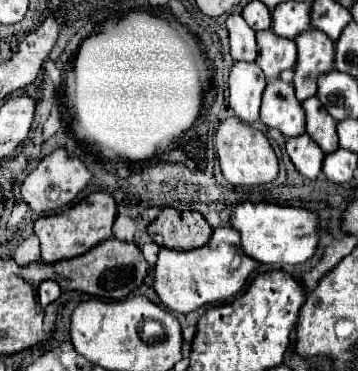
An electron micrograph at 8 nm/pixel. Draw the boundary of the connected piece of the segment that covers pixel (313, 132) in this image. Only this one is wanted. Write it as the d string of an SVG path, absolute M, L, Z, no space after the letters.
M317 96L303 102L303 110L307 114L307 134L321 146L325 154L331 154L339 148L337 138L337 122L329 116L325 106Z

